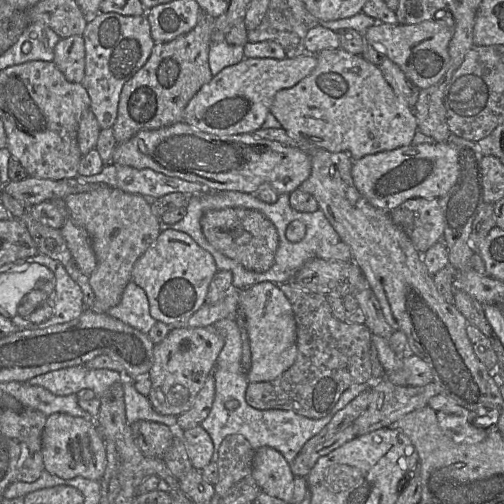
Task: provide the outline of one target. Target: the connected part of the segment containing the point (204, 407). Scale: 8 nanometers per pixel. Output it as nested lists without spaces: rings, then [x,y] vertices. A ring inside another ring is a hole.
[[[210,373],[198,392],[192,407],[177,416],[177,427],[181,430],[194,428],[209,415],[215,398],[215,377]]]

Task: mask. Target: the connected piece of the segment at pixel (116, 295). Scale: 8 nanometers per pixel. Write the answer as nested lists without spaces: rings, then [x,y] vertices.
[[[108,185],[97,186],[88,192],[70,194],[63,205],[68,218],[84,228],[90,236],[96,255],[96,268],[89,275],[89,284],[95,295],[93,310],[106,313],[120,302],[126,285],[132,280],[135,262],[161,233],[161,221],[152,212],[149,199]]]

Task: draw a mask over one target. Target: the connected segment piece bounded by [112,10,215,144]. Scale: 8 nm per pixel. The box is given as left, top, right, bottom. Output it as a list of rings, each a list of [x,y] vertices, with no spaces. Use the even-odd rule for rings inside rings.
[[[202,12],[197,25],[188,33],[167,43],[156,43],[149,59],[122,87],[117,119],[112,127],[117,144],[124,143],[142,130],[156,130],[183,121],[184,110],[201,87],[213,78],[209,66],[209,49],[215,19]]]

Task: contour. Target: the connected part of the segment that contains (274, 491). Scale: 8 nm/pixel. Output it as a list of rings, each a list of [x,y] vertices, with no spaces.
[[[268,446],[257,449],[251,476],[263,492],[291,503],[295,476],[279,451]]]

